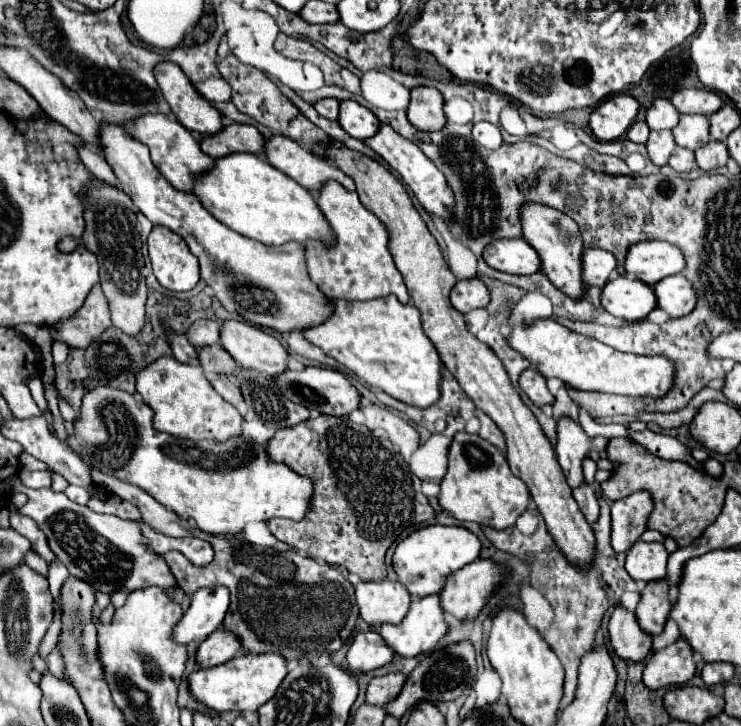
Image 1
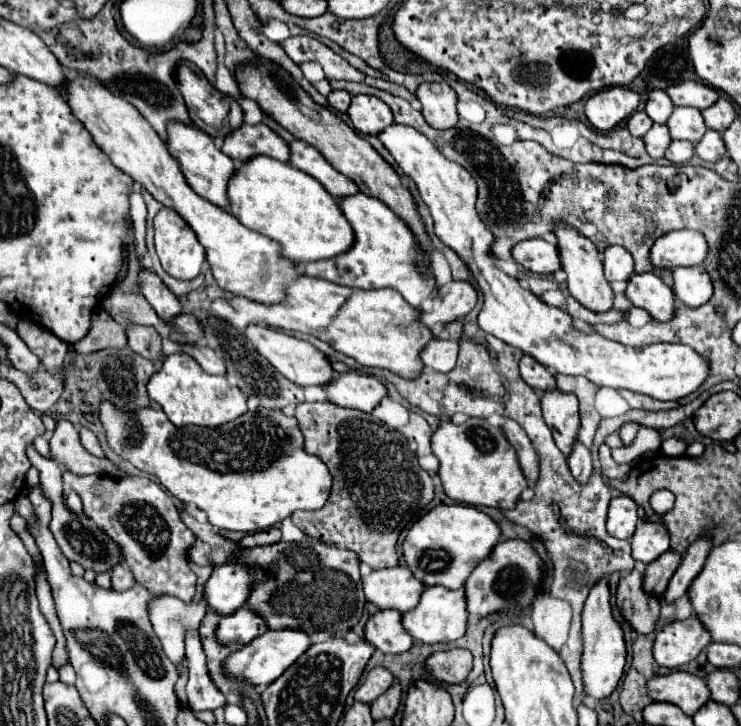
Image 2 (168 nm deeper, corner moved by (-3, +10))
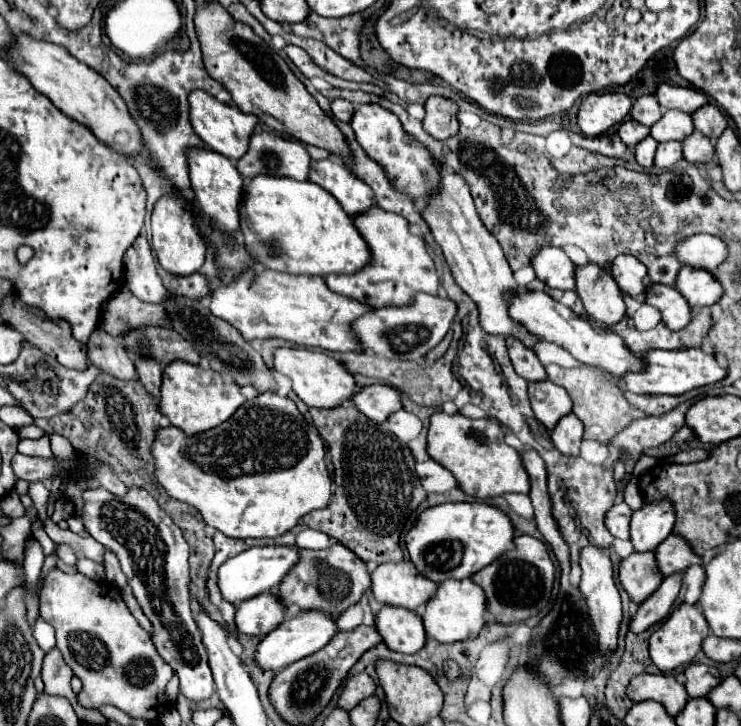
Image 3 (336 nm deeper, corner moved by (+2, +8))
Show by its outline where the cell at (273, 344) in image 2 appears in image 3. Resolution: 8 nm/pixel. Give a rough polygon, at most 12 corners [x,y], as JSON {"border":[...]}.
{"border":[[275,351],[275,371],[307,407],[333,409],[357,391],[327,353]]}

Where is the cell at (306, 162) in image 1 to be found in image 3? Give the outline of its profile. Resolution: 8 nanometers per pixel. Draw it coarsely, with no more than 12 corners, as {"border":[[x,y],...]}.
{"border":[[339,159],[313,161],[309,181],[349,215],[373,207],[373,189]]}

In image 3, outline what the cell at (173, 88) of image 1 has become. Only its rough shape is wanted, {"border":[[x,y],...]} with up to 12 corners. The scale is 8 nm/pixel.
{"border":[[205,91],[189,95],[191,125],[211,151],[233,161],[259,119]]}

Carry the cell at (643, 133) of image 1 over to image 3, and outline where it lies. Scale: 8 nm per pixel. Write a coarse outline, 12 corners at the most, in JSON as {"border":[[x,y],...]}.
{"border":[[633,121],[621,123],[617,133],[627,147],[649,135],[649,127]]}

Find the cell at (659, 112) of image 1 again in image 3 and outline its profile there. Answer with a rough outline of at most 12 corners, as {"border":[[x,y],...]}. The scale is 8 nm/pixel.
{"border":[[653,95],[639,97],[631,119],[651,127],[661,119],[661,107]]}

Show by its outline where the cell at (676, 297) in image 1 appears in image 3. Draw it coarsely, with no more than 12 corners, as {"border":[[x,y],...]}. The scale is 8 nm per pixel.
{"border":[[681,267],[675,287],[691,307],[713,305],[723,287],[713,273]]}

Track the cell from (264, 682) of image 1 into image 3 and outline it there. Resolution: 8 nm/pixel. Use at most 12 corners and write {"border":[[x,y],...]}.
{"border":[[288,608],[257,647],[263,669],[281,671],[337,633],[323,611]]}

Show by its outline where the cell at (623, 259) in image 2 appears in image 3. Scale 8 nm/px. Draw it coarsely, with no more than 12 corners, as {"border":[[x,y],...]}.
{"border":[[631,255],[613,261],[619,289],[631,297],[645,295],[647,267]]}

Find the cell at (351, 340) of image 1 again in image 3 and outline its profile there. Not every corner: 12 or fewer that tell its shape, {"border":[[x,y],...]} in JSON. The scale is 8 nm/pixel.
{"border":[[245,271],[211,313],[245,341],[361,351],[371,307],[323,277]]}

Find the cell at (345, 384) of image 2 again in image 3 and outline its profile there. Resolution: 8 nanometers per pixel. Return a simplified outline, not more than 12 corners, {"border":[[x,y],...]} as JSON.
{"border":[[383,383],[357,391],[353,403],[375,423],[403,407],[399,391]]}

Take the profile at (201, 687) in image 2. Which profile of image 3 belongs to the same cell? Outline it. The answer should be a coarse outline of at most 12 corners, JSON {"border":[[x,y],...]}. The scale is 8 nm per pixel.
{"border":[[83,493],[183,695],[215,683],[189,607],[189,545],[151,493]]}

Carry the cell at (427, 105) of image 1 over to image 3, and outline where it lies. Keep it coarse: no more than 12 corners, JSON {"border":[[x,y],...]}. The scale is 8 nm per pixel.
{"border":[[429,97],[423,129],[435,139],[457,135],[457,103]]}

